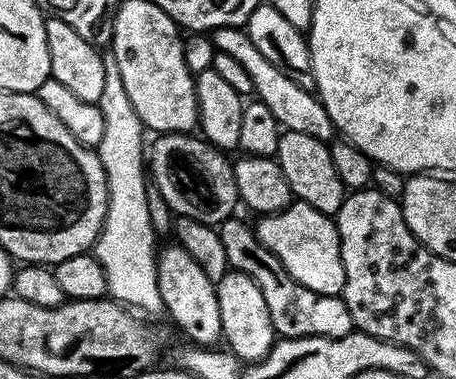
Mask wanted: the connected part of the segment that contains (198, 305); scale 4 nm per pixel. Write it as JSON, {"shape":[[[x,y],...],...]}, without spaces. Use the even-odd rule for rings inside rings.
{"shape":[[[171,244],[158,250],[158,283],[160,284],[160,296],[165,313],[170,313],[170,318],[191,338],[193,345],[198,348],[214,348],[222,342],[222,325],[220,324],[220,304],[216,284],[204,276],[200,264],[188,256],[184,247]]]}

